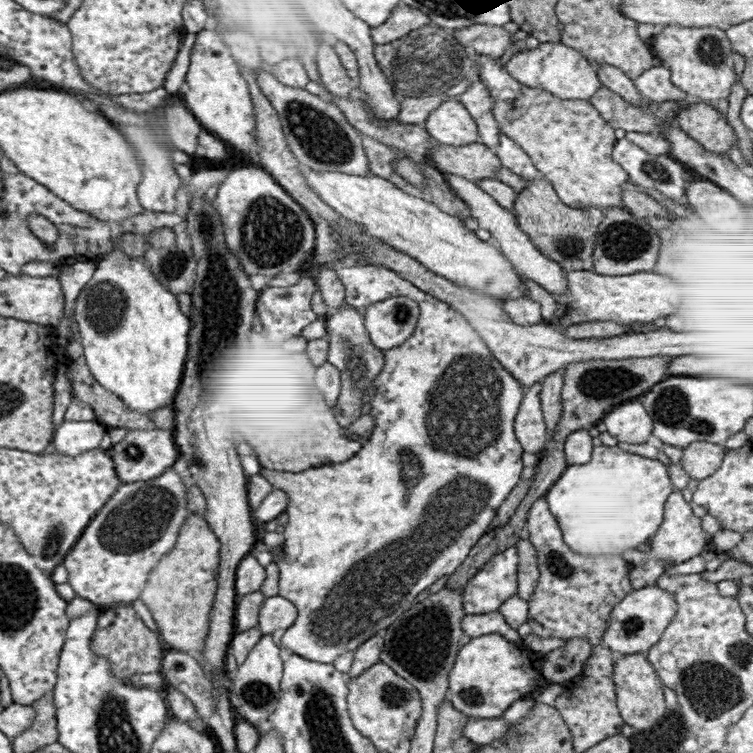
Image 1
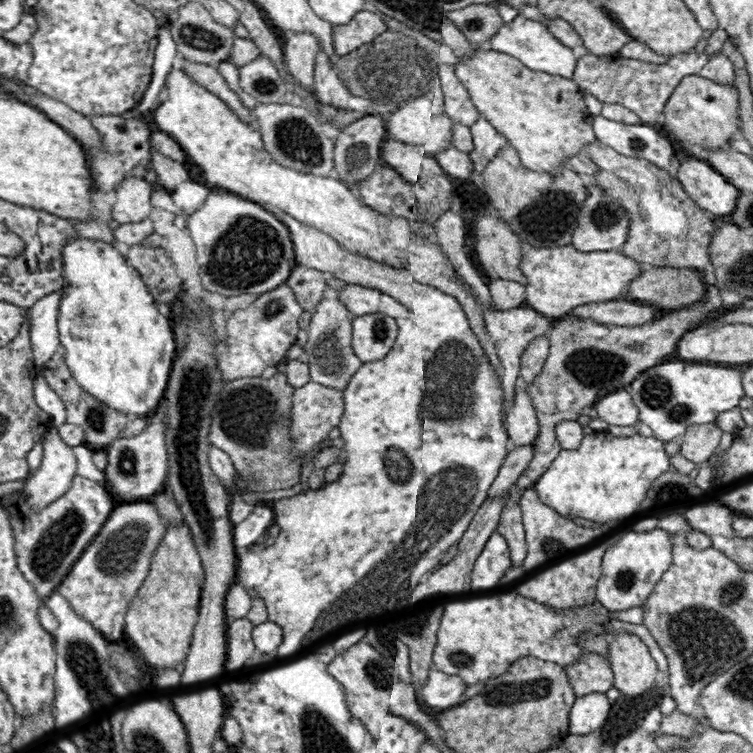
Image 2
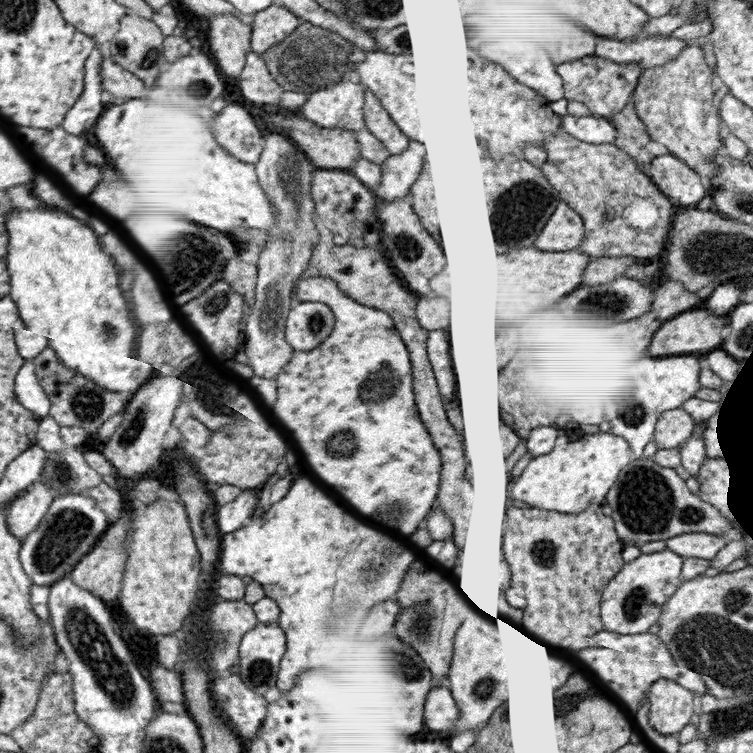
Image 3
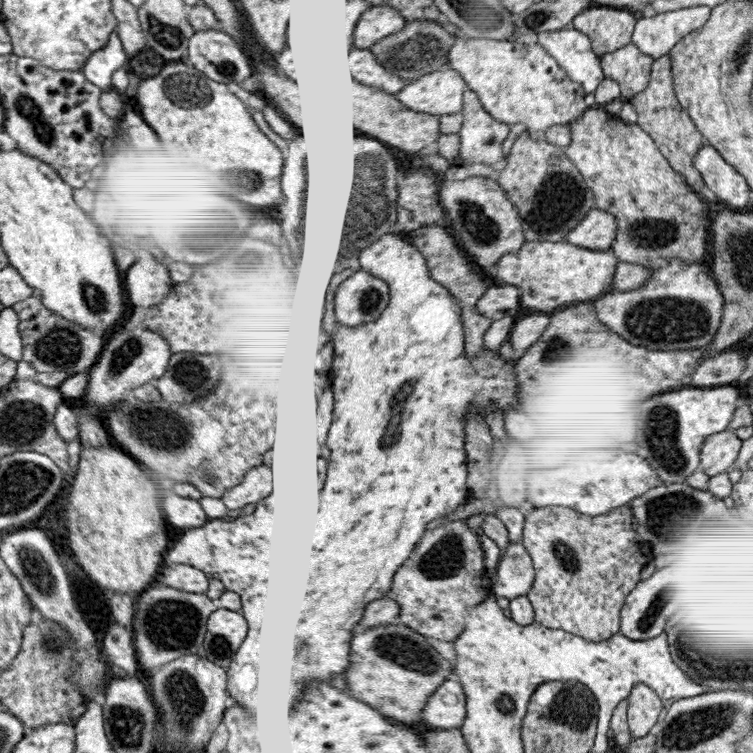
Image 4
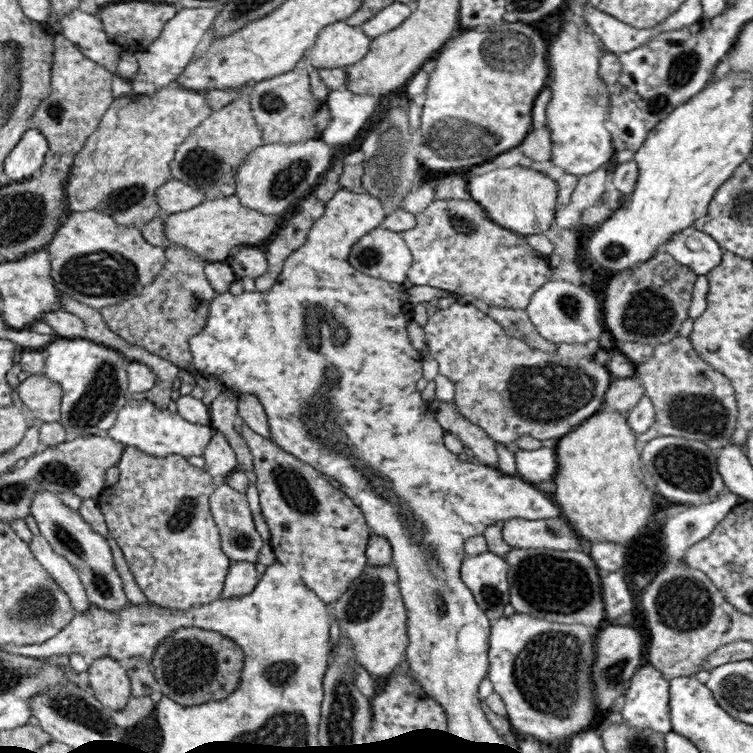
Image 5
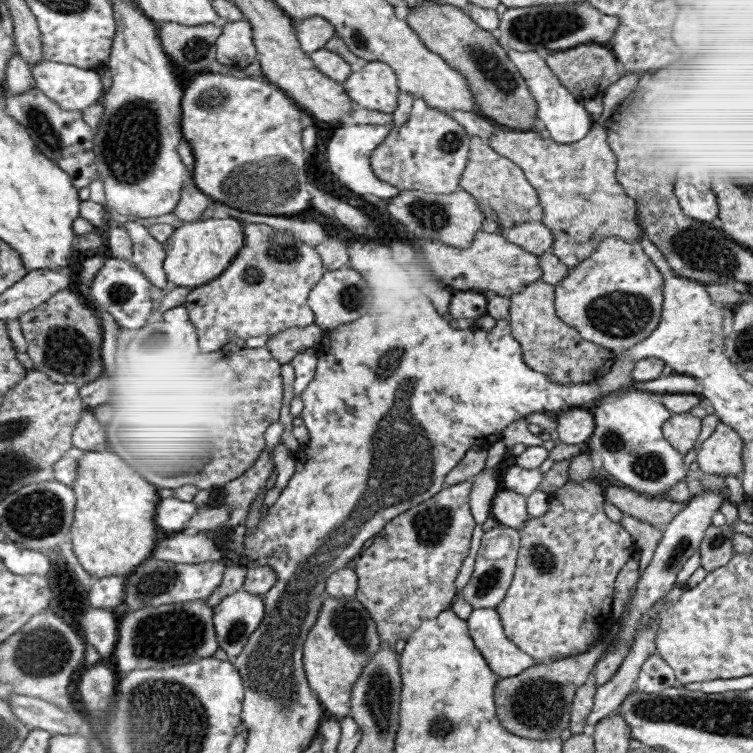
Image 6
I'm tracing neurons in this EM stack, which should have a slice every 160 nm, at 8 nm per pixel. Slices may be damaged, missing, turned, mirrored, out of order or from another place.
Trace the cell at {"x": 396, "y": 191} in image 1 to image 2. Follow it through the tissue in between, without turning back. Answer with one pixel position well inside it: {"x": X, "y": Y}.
{"x": 232, "y": 154}

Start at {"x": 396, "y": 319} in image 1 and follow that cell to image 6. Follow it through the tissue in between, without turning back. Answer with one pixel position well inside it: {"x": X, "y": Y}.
{"x": 343, "y": 296}

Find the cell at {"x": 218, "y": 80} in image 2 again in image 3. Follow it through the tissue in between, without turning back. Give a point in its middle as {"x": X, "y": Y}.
{"x": 116, "y": 80}

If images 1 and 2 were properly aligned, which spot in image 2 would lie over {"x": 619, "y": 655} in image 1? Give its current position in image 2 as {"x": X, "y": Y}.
{"x": 610, "y": 607}

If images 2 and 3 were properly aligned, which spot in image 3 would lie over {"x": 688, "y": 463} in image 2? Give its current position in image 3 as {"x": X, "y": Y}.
{"x": 663, "y": 452}

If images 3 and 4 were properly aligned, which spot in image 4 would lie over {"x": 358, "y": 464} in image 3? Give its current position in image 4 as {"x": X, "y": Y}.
{"x": 406, "y": 463}

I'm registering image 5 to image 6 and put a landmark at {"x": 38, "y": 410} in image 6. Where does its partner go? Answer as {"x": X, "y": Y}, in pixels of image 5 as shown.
{"x": 689, "y": 361}

